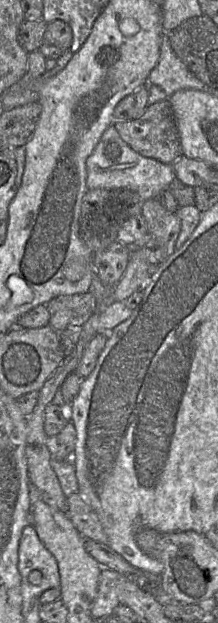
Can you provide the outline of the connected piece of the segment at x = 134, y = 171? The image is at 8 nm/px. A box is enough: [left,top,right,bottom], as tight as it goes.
[86,124,175,200]

